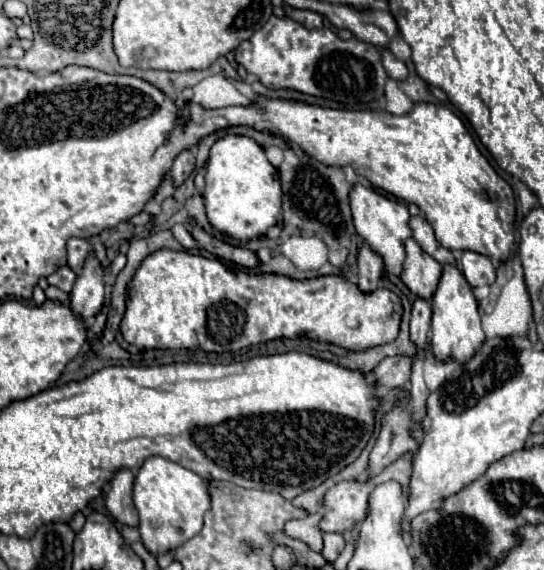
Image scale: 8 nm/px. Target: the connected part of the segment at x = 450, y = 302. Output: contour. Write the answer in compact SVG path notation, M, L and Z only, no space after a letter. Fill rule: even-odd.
M446 264L446 268L442 268L442 276L432 298L432 338L430 338L432 352L442 362L444 360L466 362L482 346L482 342L484 330L480 326L480 308L474 298L472 286L462 276L458 266Z

